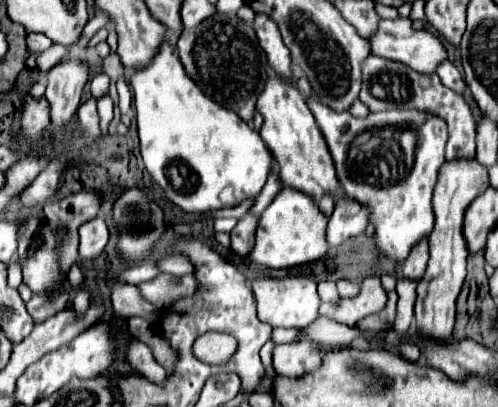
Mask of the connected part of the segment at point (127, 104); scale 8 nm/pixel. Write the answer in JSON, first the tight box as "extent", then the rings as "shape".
{"extent":[116,76,133,114],"shape":[[[124,76],[117,81],[116,88],[118,92],[118,107],[122,114],[127,114],[132,108],[133,95]]]}

